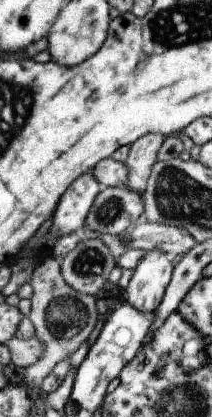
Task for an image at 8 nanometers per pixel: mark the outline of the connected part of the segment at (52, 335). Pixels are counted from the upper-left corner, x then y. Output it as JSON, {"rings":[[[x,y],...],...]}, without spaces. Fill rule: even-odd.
{"rings":[[[55,257],[43,260],[36,265],[30,283],[34,289],[34,293],[31,299],[32,309],[29,318],[35,327],[36,337],[44,346],[44,353],[36,364],[25,368],[21,379],[23,379],[27,385],[40,389],[41,385],[43,385],[43,378],[47,377],[61,361],[71,359],[71,357],[86,343],[87,339],[89,339],[89,335],[91,335],[93,329],[95,329],[95,323],[97,323],[97,315],[99,315],[99,313],[97,313],[97,299],[95,299],[94,296],[77,292],[66,283],[62,273],[61,260]]]}

